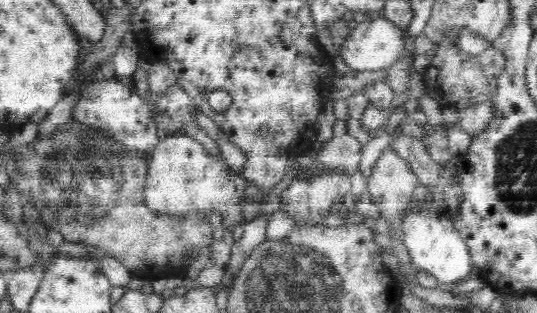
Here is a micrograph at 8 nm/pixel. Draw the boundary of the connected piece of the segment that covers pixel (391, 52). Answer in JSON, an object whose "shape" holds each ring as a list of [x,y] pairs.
{"shape":[[[371,16],[366,22],[352,24],[348,40],[341,48],[341,58],[356,71],[373,71],[390,68],[407,52],[406,28],[385,18]]]}

